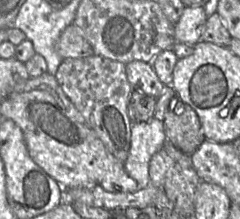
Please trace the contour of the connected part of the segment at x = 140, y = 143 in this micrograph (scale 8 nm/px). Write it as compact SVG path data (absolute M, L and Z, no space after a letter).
M152 118L146 122L132 123L130 150L124 168L137 182L139 189L149 186L150 159L166 142L163 121Z

